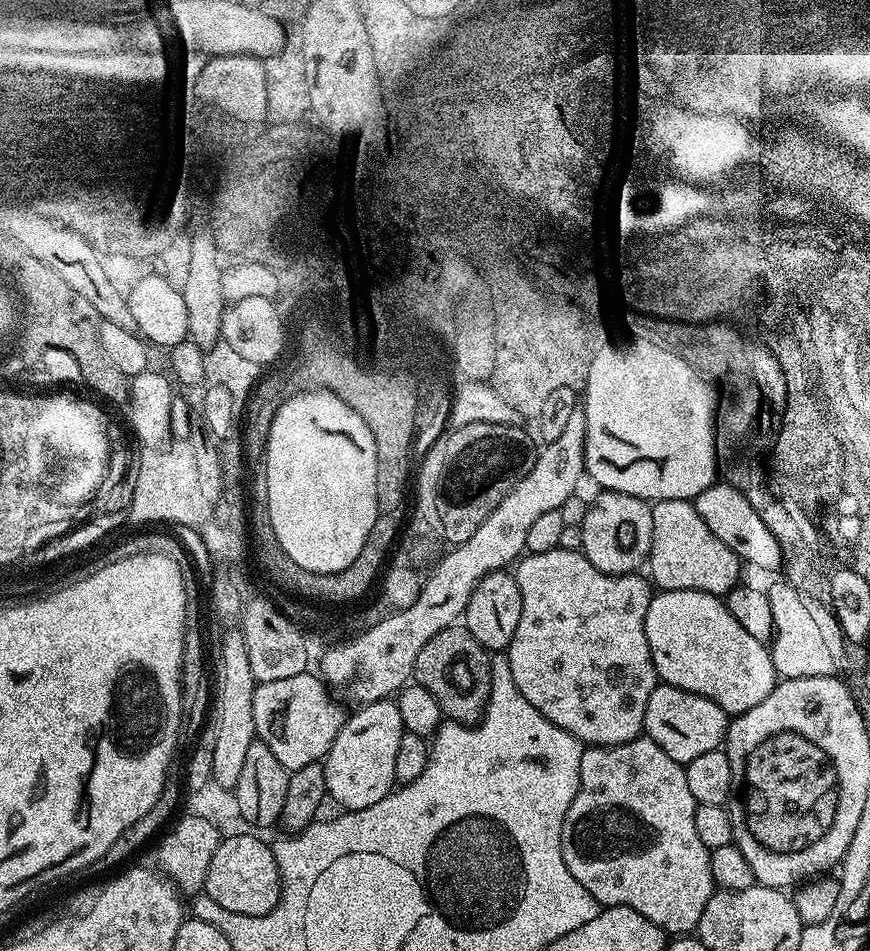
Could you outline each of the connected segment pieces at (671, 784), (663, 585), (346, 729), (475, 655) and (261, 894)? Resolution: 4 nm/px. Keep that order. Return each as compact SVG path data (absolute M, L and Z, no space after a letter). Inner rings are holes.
M647 738L625 744L588 746L582 754L578 794L562 828L562 856L570 874L594 894L602 906L633 908L666 934L697 931L702 910L712 896L714 885L708 861L710 850L702 846L694 826L697 803L686 783L685 765L679 764L662 746Z
M657 500L652 504L654 534L652 551L646 561L652 567L650 580L657 589L698 590L723 597L742 580L742 561L702 522L695 503L690 500Z
M395 699L375 700L355 709L357 712L347 717L340 728L338 738L330 746L324 757L327 795L341 804L341 809L357 812L366 806L374 806L396 784L394 761L398 759L398 744L404 737L402 714Z
M460 622L446 630L438 630L416 659L415 683L420 684L438 702L441 713L449 721L465 726L479 721L488 707L488 695L492 689L492 662L489 653L476 641L474 634Z
M225 835L218 850L214 850L214 858L210 858L204 892L214 898L222 910L247 916L270 914L280 901L280 871L271 847L254 836Z

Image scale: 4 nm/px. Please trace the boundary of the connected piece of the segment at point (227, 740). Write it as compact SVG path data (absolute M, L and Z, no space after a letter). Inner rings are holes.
M228 630L224 636L224 641L220 644L220 669L216 672L216 684L214 688L214 704L216 700L216 712L214 720L218 723L218 735L215 738L214 762L212 777L221 784L222 787L235 789L238 777L242 775L242 766L246 759L246 750L250 750L252 744L257 743L256 727L254 726L254 690L257 680L250 670L250 654L246 654L246 642L244 635L239 630Z

